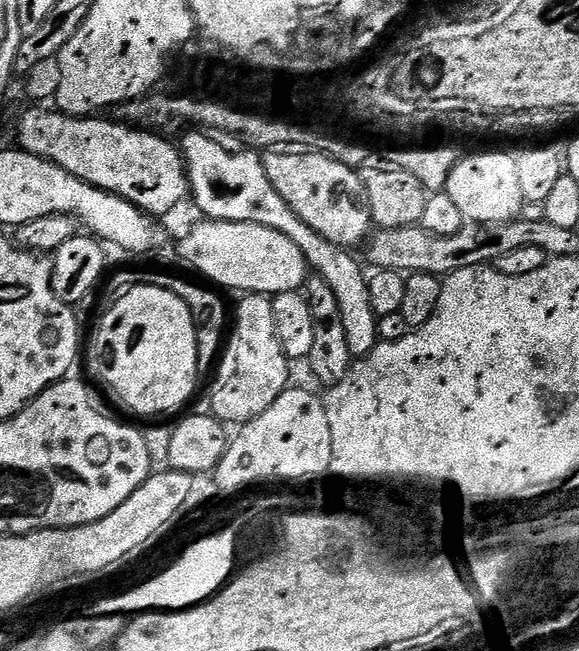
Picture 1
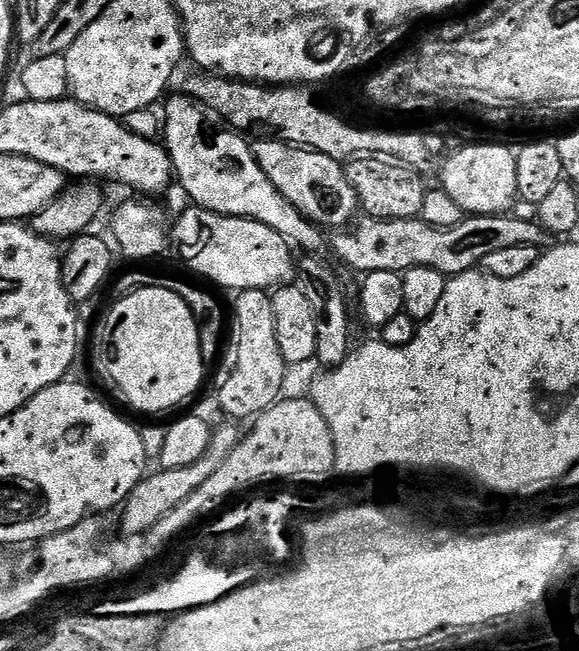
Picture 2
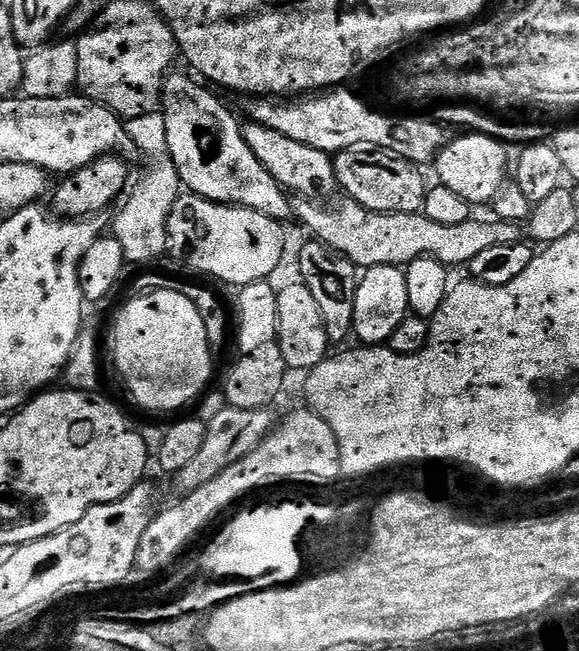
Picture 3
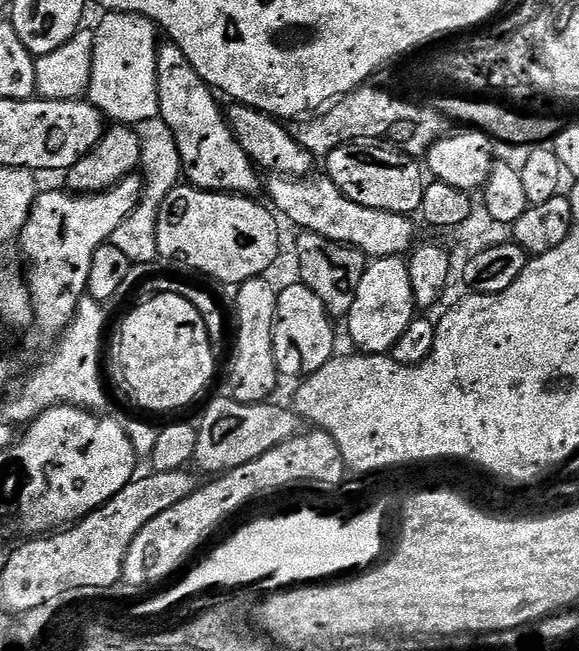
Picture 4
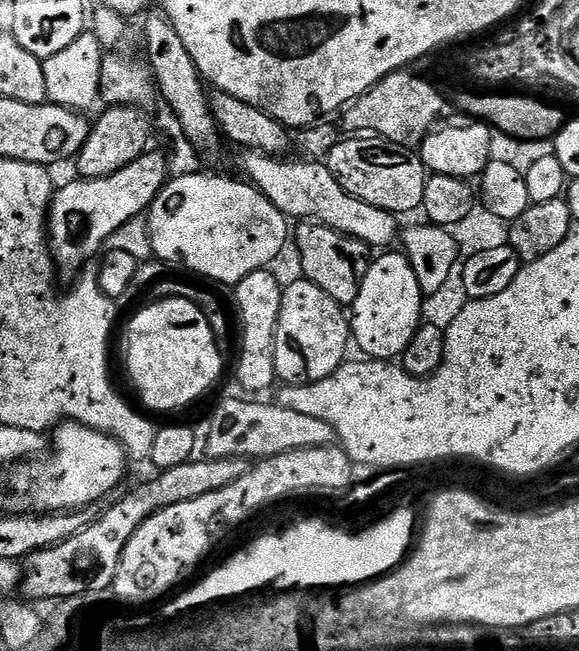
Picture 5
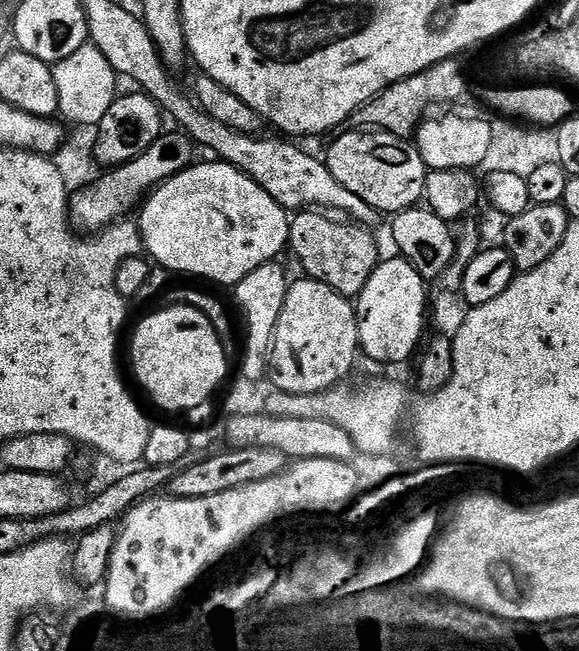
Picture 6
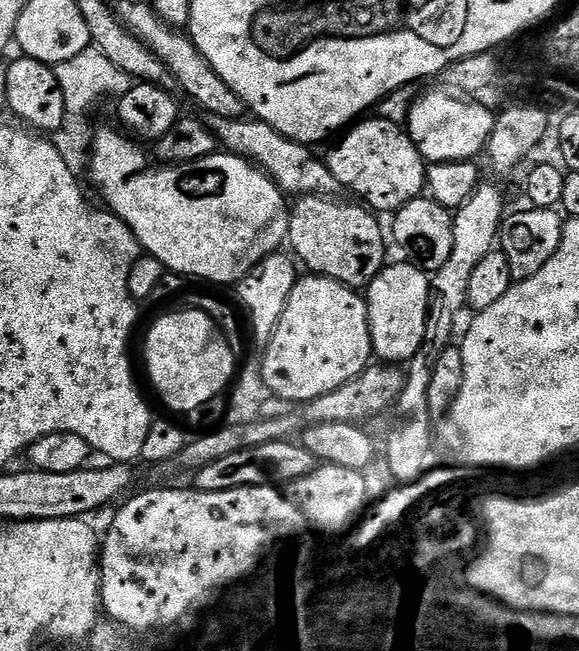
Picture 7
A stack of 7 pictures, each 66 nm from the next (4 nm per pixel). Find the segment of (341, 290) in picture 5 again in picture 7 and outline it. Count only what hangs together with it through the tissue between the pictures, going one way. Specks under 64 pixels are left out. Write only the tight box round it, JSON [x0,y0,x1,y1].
[288,196,386,290]

